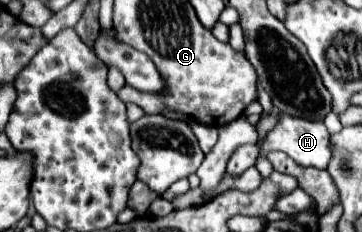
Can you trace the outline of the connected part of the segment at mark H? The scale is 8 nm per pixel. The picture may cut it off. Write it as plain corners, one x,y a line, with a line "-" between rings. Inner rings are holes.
273,110
273,114
277,114
277,124
267,132
260,156
267,157
268,152
272,150
281,151
289,154
301,166
313,166
319,170
327,170
329,160
331,160
331,136
329,136
325,124
305,120
305,118
295,118
295,116
283,114
279,110

